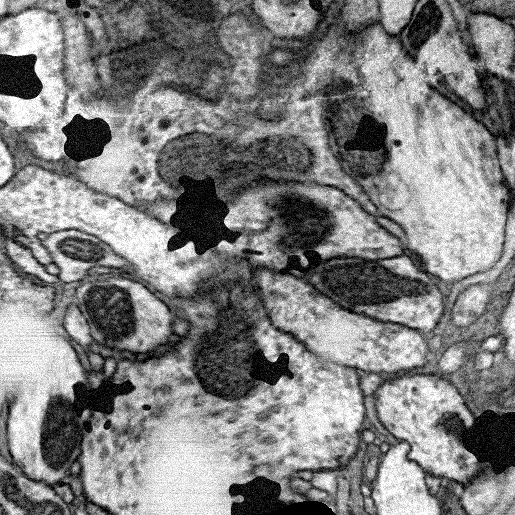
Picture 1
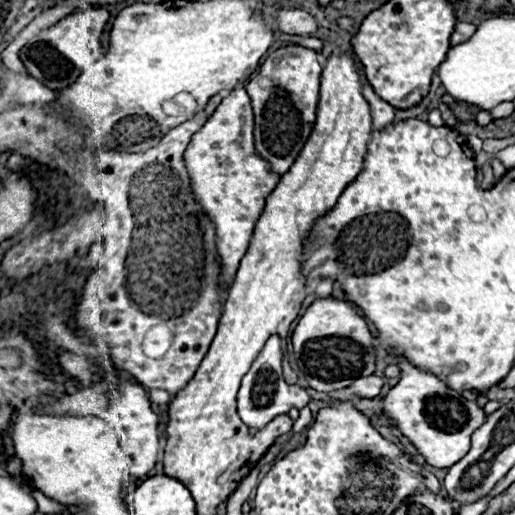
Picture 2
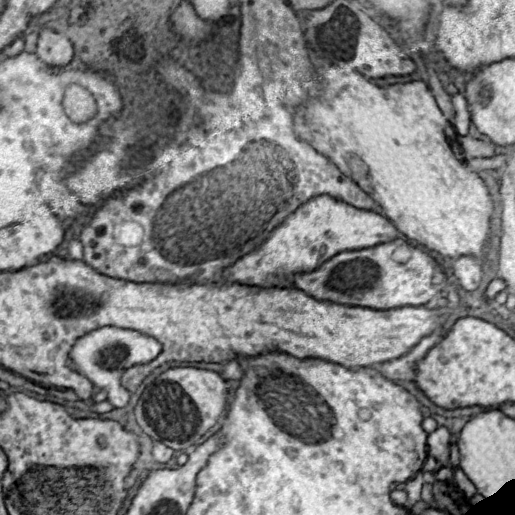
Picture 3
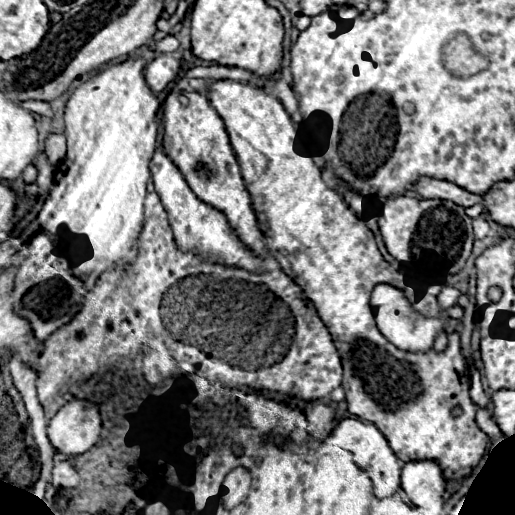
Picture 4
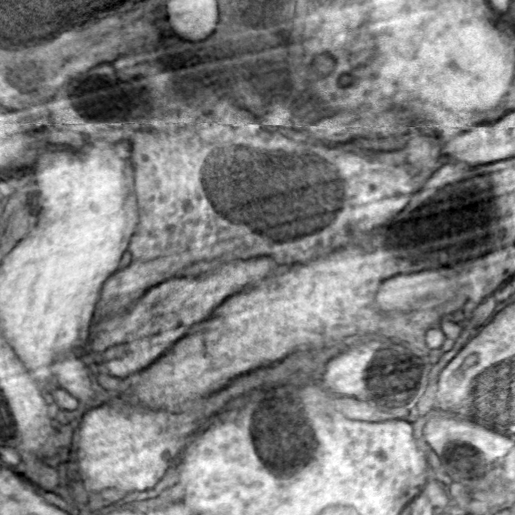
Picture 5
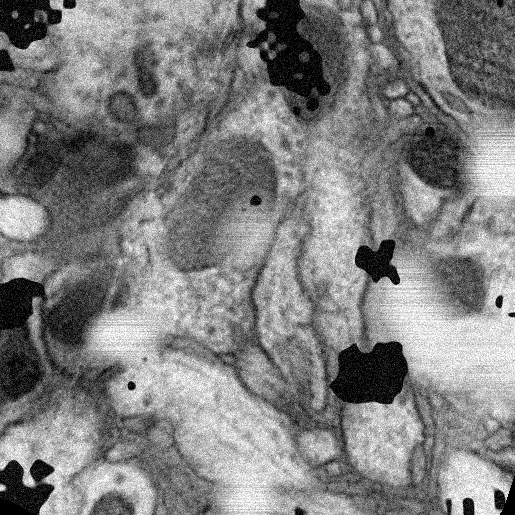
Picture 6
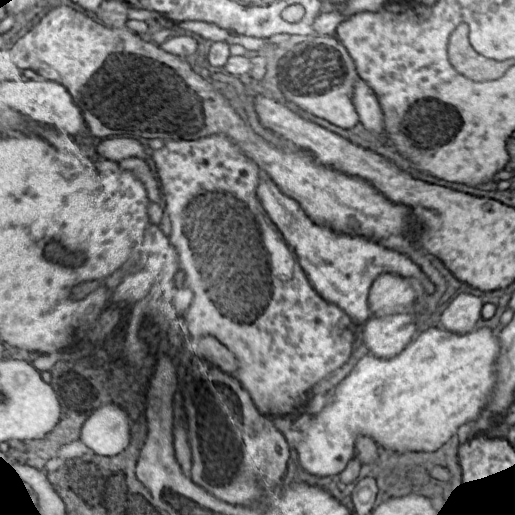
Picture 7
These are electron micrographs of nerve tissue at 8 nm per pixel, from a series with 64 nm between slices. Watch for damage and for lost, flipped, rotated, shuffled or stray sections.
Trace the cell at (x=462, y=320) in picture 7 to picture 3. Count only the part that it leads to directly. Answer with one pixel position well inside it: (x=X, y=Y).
(x=468, y=271)

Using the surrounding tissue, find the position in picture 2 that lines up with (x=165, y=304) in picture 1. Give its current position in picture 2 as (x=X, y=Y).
(x=303, y=309)

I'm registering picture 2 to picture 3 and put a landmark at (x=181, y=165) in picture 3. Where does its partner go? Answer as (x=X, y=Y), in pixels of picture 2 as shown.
(x=108, y=277)

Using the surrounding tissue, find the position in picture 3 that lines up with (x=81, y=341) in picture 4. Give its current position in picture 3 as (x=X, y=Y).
(x=277, y=47)

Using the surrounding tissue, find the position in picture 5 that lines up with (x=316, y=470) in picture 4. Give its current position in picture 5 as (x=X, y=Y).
(x=443, y=96)

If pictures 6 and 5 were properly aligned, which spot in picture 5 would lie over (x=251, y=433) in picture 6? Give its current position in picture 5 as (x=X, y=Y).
(x=52, y=312)

